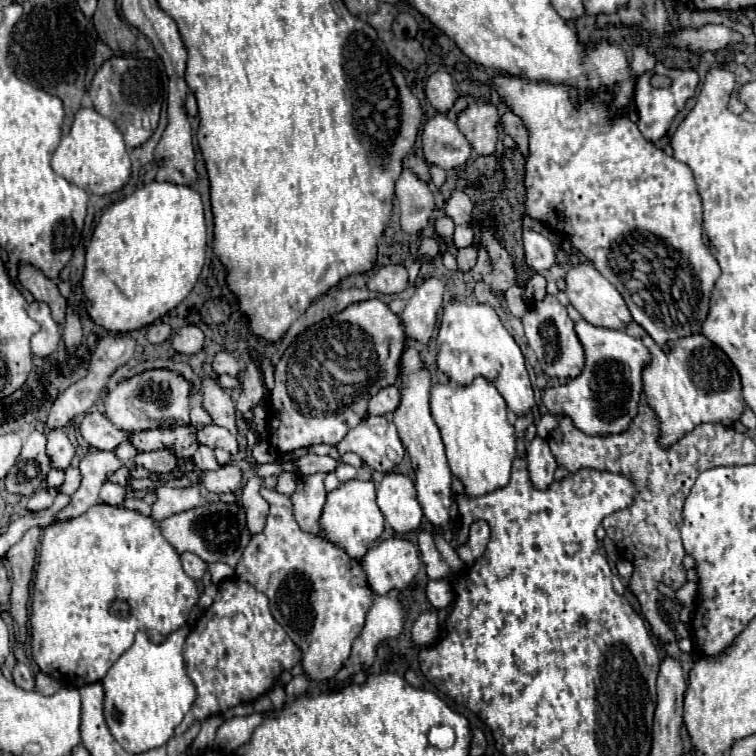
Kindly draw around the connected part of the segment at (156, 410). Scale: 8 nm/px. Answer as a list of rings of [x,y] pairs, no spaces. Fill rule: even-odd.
[[[153,369],[139,373],[105,395],[105,415],[123,431],[143,431],[153,427],[167,427],[173,423],[189,423],[189,389],[191,385],[177,373],[167,369]]]

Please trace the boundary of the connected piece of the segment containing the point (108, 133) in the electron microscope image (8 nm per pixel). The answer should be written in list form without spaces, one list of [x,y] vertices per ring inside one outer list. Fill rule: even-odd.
[[[81,107],[75,113],[75,121],[69,134],[61,138],[53,153],[51,167],[69,183],[83,187],[89,195],[107,195],[119,191],[131,175],[131,159],[121,131],[111,119],[99,115],[93,107]]]

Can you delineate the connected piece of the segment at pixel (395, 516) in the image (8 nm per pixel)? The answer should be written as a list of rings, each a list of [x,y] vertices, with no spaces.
[[[389,473],[377,487],[377,505],[397,535],[415,531],[421,525],[423,511],[417,501],[415,485],[409,477]]]

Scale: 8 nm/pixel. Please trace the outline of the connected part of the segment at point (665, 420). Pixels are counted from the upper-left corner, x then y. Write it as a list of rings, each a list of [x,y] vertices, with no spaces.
[[[647,333],[643,335],[643,343],[651,353],[651,361],[643,369],[643,393],[657,413],[663,447],[669,447],[699,423],[733,425],[741,417],[745,399],[741,395],[739,373],[729,357],[705,335],[695,333],[669,341],[667,353]]]

